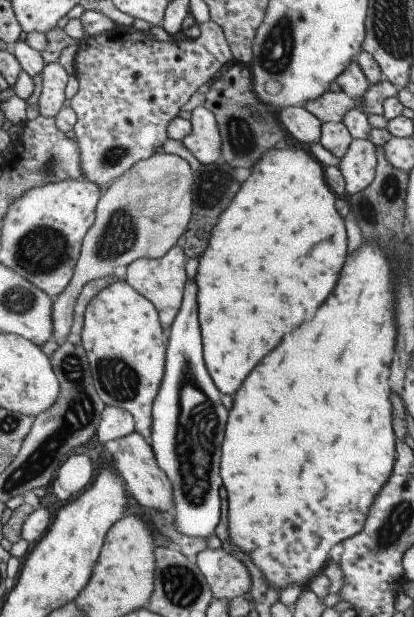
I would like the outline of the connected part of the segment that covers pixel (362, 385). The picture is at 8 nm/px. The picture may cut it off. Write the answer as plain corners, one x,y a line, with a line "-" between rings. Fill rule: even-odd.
365,241
357,251
347,255
333,295
329,295
329,299
317,309
317,315
313,315
311,323
303,323
301,327
297,327
297,331
285,335
283,343
273,349
273,353
265,355
265,359
261,359
261,363
249,373
249,379
245,379
241,389
237,389
237,395
233,395
233,407
228,411
229,419
220,467
220,476
228,495
228,533
231,541
251,557
264,578
274,585
279,593
281,588
289,584
306,588
310,581
325,570
326,565
331,562
331,547
357,535
363,529
374,499
390,479
396,460
397,443
391,423
393,415
389,401
389,361
393,359
397,339
393,297
395,283
397,279
393,273
393,263
389,263
389,259
375,241

